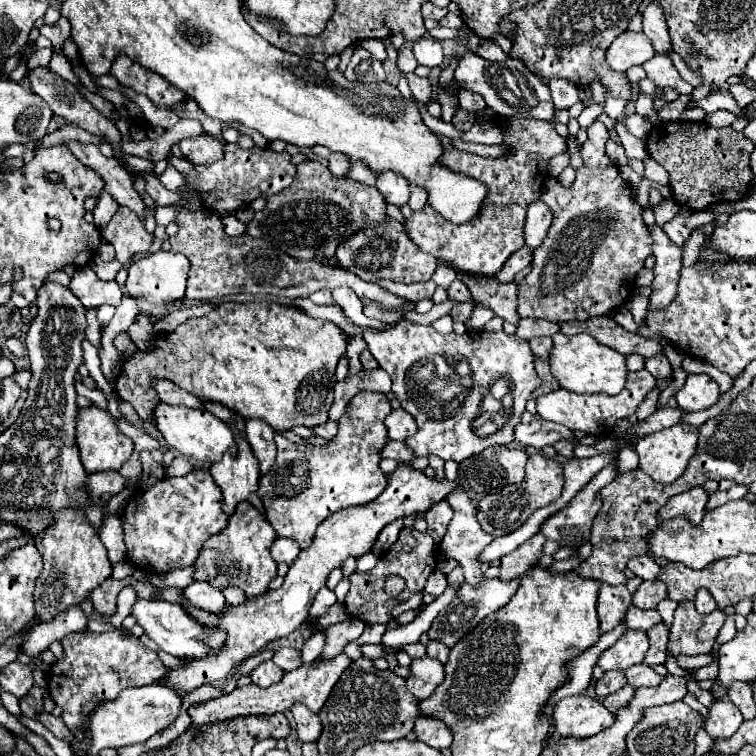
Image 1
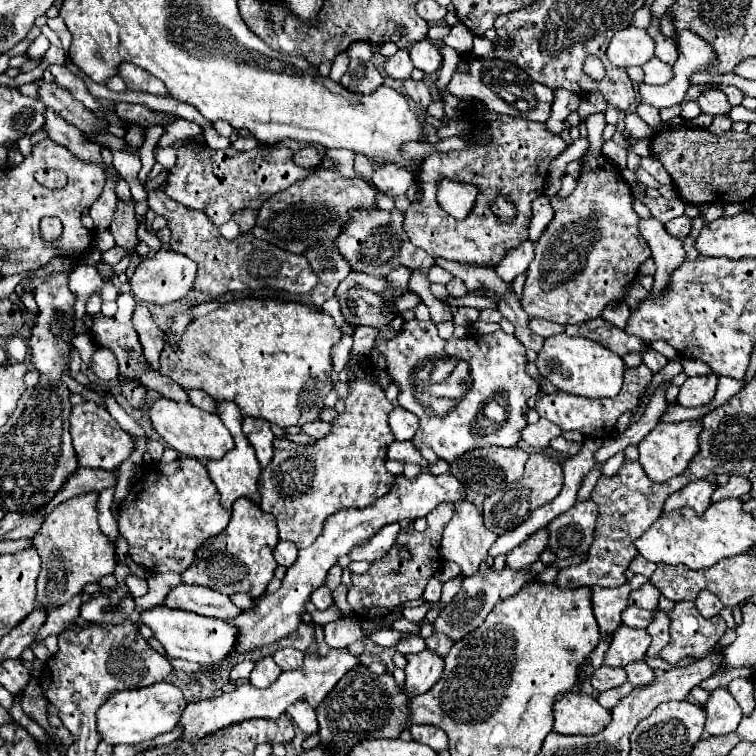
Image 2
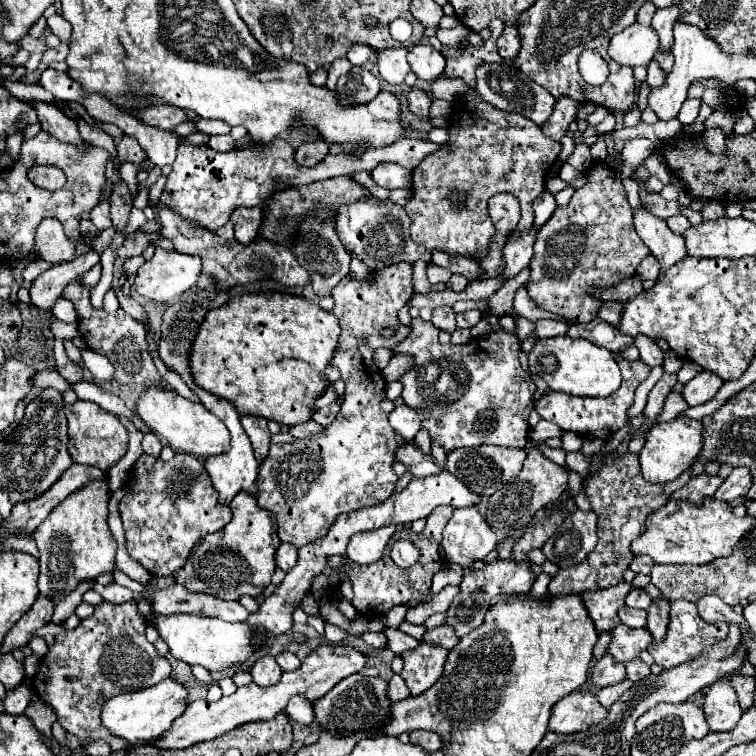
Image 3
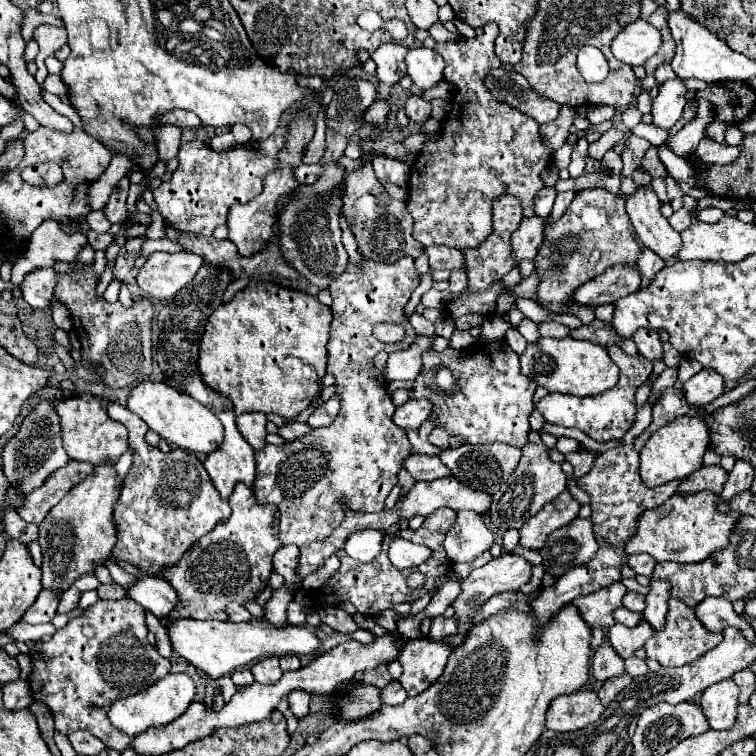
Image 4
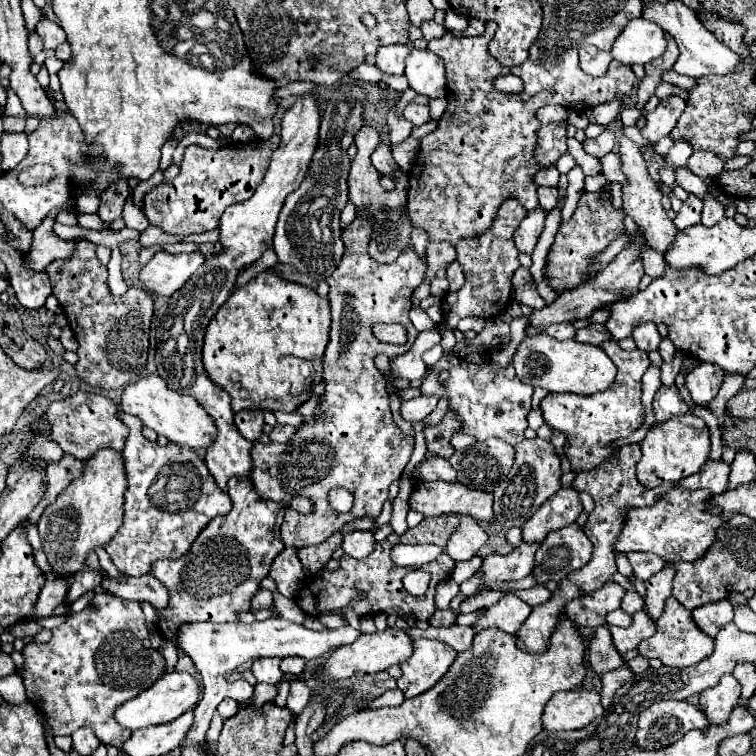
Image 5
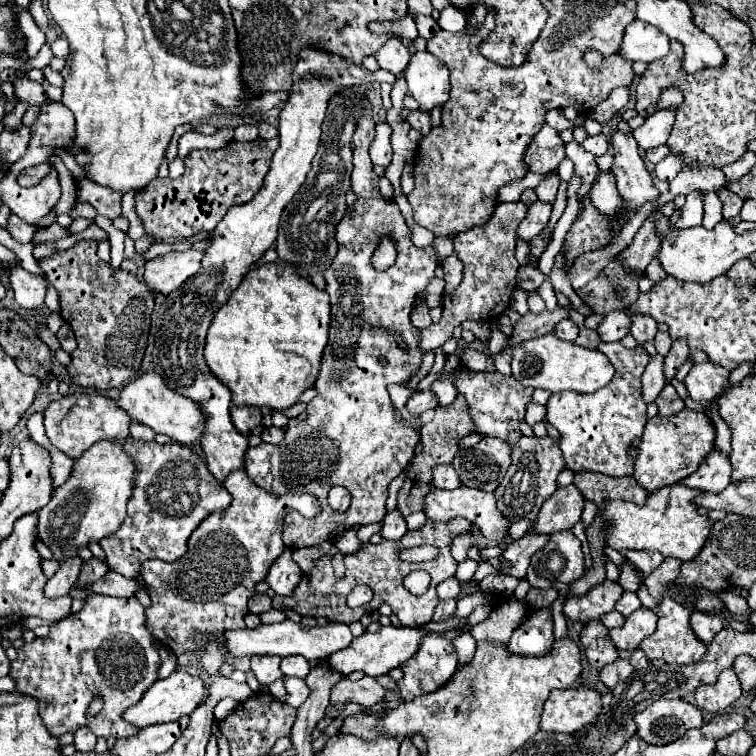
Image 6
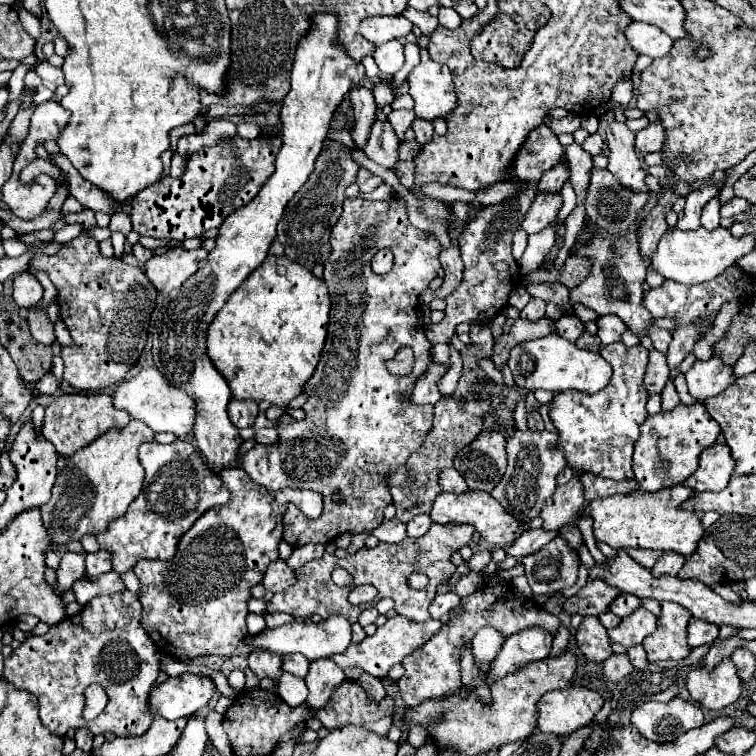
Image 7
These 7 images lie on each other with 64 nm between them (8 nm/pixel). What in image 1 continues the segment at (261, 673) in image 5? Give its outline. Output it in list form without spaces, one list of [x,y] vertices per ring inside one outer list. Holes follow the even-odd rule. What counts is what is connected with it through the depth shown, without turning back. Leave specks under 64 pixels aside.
[[[266,660],[266,662],[262,662],[256,670],[252,670],[250,676],[252,676],[252,682],[254,682],[256,686],[260,686],[260,688],[268,688],[268,686],[278,684],[278,682],[282,680],[284,670],[278,668],[272,660]]]

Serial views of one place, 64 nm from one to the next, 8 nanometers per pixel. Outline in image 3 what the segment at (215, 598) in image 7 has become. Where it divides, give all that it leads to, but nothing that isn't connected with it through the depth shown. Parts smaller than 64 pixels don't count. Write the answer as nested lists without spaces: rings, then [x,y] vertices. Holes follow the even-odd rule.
[[[248,494],[234,496],[230,508],[230,524],[226,524],[222,532],[204,536],[204,540],[200,540],[200,544],[192,550],[188,564],[180,568],[174,578],[188,590],[218,594],[224,600],[238,600],[244,594],[258,598],[270,584],[270,578],[276,570],[274,554],[280,546],[280,538],[276,532],[276,516],[272,516],[272,512],[268,510],[262,510],[256,504],[256,498]]]

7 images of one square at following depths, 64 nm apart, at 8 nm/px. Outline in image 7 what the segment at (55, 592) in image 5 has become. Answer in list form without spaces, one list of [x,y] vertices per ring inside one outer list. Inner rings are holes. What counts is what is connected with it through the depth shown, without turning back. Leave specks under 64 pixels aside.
[[[66,552],[56,570],[56,588],[60,592],[72,590],[74,582],[84,576],[84,554]]]

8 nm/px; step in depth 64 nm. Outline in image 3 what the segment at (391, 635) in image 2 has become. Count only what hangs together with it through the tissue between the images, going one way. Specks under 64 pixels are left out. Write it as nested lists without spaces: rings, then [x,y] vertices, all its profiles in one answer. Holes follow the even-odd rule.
[[[366,632],[362,638],[374,648],[386,648],[388,646],[388,638],[384,632]]]

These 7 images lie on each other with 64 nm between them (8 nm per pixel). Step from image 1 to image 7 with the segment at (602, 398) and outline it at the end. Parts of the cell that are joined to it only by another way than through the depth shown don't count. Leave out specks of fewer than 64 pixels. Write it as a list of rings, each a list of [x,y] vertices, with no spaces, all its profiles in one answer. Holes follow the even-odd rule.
[[[622,342],[612,346],[600,346],[600,354],[614,368],[614,376],[606,388],[596,394],[584,392],[558,392],[550,404],[550,420],[558,430],[560,448],[568,466],[576,472],[592,472],[602,478],[630,480],[632,470],[632,450],[640,436],[640,426],[648,418],[646,402],[648,394],[642,382],[648,364],[648,350],[638,346],[626,348]]]

